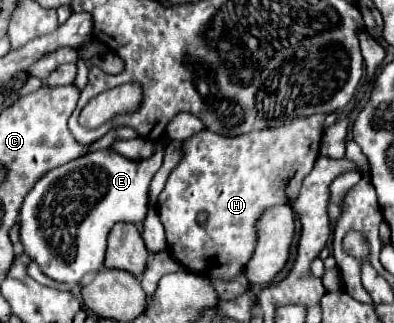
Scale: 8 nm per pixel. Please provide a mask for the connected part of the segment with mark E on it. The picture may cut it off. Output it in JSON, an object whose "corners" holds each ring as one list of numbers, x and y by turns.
{"corners":[[165,141,155,142,155,148,156,152,153,156,141,159,141,161,125,159,123,155,109,151,109,149,89,151,87,155,73,159,73,161,45,173,35,183,31,193,25,197,23,207,21,207,21,215,19,215,19,229,21,229,19,235,21,235,25,255,31,261,37,261,39,269,57,283,77,285,85,275,95,273,103,265,109,229,117,221,139,223,147,215,147,189,149,189,153,175,163,164]]}

